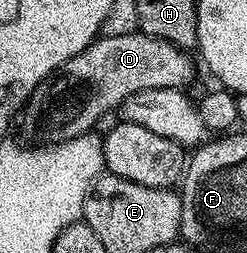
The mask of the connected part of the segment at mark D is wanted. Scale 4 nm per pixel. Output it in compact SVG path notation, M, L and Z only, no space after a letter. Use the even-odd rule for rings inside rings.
M133 31L120 37L102 35L85 47L76 57L72 57L63 65L57 67L49 77L44 80L36 90L31 93L25 107L20 112L22 131L27 140L38 145L53 145L63 143L72 137L80 137L93 132L98 119L105 117L109 111L117 112L122 102L130 95L140 93L144 89L182 89L194 79L194 63L189 59L187 52L163 39L151 35L143 35Z

